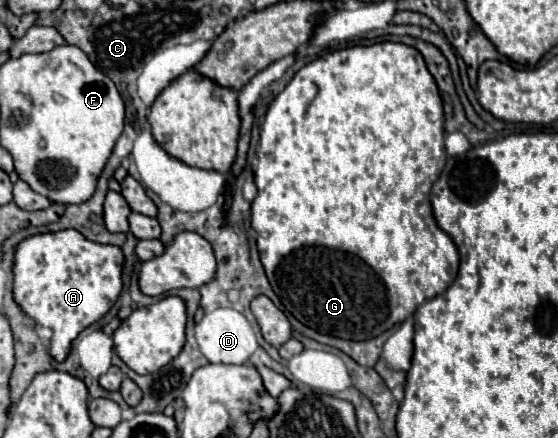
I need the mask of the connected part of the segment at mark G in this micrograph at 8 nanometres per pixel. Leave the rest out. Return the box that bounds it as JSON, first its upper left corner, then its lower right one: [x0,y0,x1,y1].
[251,42,459,340]

